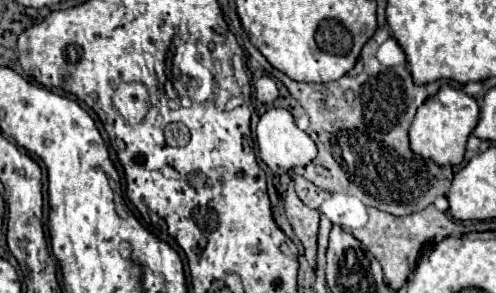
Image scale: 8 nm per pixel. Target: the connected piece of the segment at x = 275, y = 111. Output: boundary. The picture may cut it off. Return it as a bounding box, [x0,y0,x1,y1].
[256,108,316,176]

